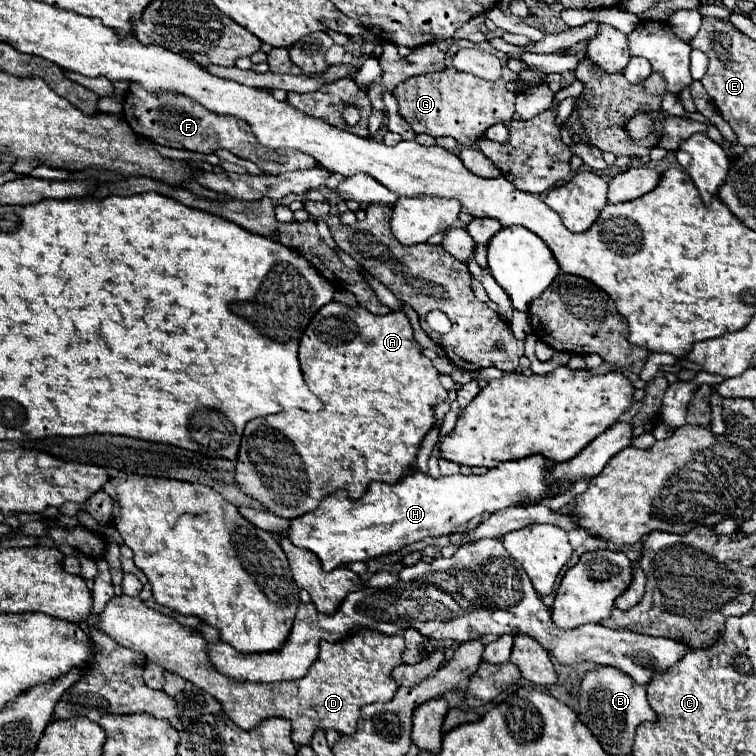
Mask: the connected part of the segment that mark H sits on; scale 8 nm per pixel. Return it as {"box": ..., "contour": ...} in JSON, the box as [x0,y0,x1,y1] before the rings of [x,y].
{"box":[279,456,547,570],"contour":[[[527,456],[521,460],[511,460],[511,462],[501,462],[495,468],[491,468],[483,476],[441,476],[439,480],[431,478],[429,474],[409,474],[401,478],[397,484],[383,484],[383,482],[371,482],[369,490],[363,494],[361,500],[351,502],[341,490],[329,494],[327,498],[321,500],[315,512],[307,512],[299,518],[289,520],[287,530],[279,530],[279,536],[289,538],[295,546],[311,550],[323,564],[323,570],[333,570],[341,564],[357,562],[357,560],[371,560],[381,554],[393,554],[417,540],[423,538],[437,538],[443,534],[449,534],[453,528],[467,524],[473,516],[485,516],[493,514],[497,510],[505,510],[511,506],[521,506],[521,500],[531,498],[531,500],[543,500],[547,498],[547,488],[545,488],[545,476],[547,474],[547,462],[543,456]]]}

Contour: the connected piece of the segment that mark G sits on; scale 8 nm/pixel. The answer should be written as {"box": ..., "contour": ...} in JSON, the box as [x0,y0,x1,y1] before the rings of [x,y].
{"box":[395,42,517,146],"contour":[[[457,42],[447,50],[447,68],[435,74],[423,74],[423,76],[413,76],[401,84],[397,84],[395,88],[395,98],[399,102],[397,112],[411,124],[411,128],[419,134],[425,132],[433,138],[437,136],[451,136],[457,140],[457,144],[461,146],[473,146],[479,138],[483,138],[485,130],[489,126],[493,126],[495,122],[509,122],[515,114],[515,94],[509,92],[505,88],[507,82],[515,82],[517,74],[511,72],[507,68],[507,54],[497,52],[491,48],[489,42],[481,42],[481,44],[473,44],[469,42],[469,48],[481,48],[487,52],[495,52],[495,56],[499,56],[501,66],[503,66],[503,74],[497,82],[487,82],[483,78],[477,78],[473,74],[467,72],[459,72],[455,70],[455,66],[451,64],[451,58],[455,52],[459,52]]]}

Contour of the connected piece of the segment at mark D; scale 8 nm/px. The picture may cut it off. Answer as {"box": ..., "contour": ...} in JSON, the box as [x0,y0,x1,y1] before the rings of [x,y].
{"box":[99,596,405,746],"contour":[[[113,596],[99,618],[99,628],[121,646],[143,654],[149,662],[157,662],[165,670],[179,674],[217,698],[223,712],[243,730],[251,730],[271,716],[291,720],[295,746],[311,744],[311,736],[317,730],[333,728],[343,736],[351,736],[363,706],[371,702],[389,702],[395,696],[399,686],[391,678],[391,672],[395,666],[403,664],[401,654],[405,650],[403,636],[399,634],[383,636],[379,632],[359,630],[339,644],[323,642],[319,658],[301,680],[259,684],[231,680],[215,672],[207,660],[205,638],[199,632],[181,626],[175,618],[145,606],[139,596]]]}

